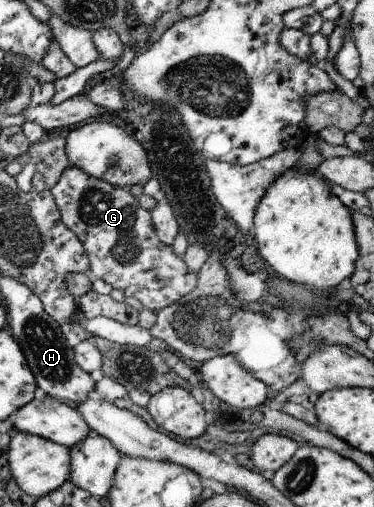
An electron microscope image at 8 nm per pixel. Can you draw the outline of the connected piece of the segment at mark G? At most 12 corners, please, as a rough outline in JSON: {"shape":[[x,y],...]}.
{"shape":[[68,166],[51,188],[89,274],[150,310],[196,288],[129,189]]}

